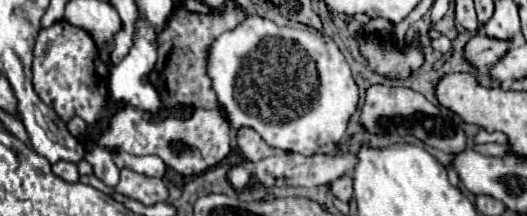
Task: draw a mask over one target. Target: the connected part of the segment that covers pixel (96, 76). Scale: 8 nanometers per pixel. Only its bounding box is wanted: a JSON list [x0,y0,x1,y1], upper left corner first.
[33,21,109,125]

